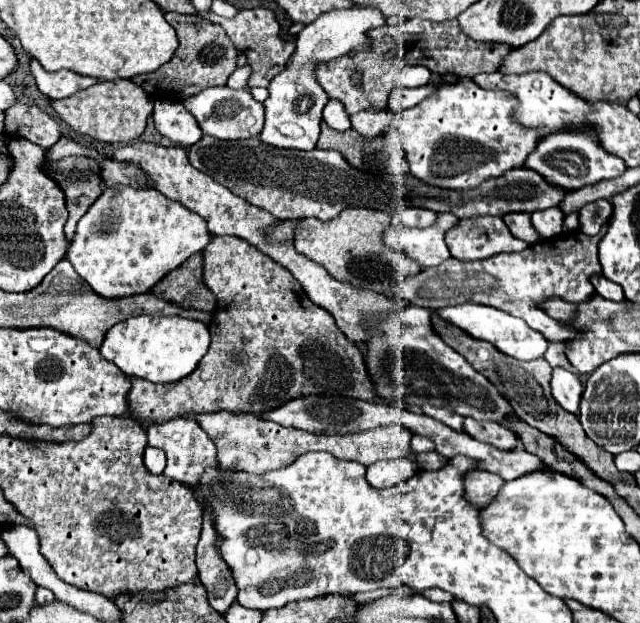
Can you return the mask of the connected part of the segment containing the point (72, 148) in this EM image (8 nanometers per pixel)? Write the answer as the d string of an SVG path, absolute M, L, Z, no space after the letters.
M62 137L52 149L48 149L48 161L60 161L62 157L66 157L66 155L98 155L94 149L86 149L86 147L82 147L80 143L76 143L76 141L72 141L72 139L68 139L68 137Z

